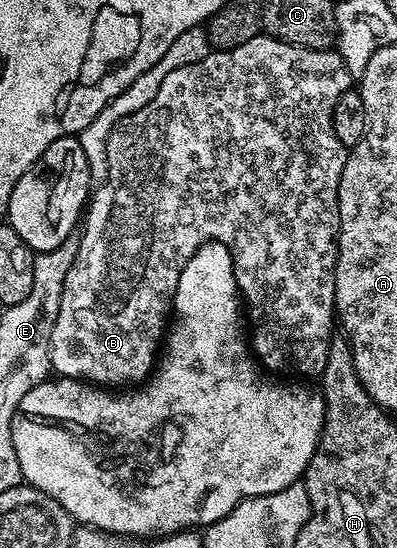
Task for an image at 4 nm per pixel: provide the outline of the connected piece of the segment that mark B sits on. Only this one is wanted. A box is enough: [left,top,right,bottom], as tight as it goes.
[51,36,353,388]

